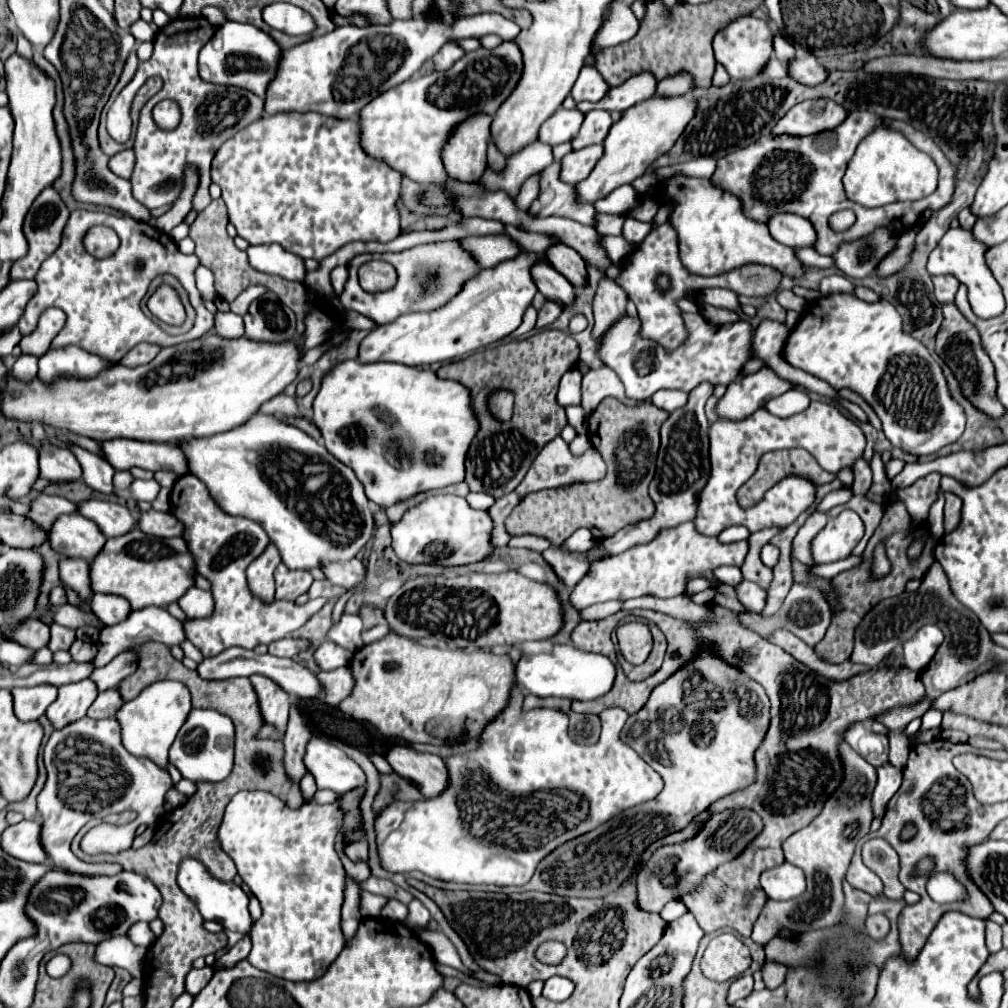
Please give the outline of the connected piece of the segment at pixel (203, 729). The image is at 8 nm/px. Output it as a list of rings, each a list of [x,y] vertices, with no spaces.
[[[206,708],[192,710],[188,722],[180,728],[174,744],[170,746],[170,762],[180,770],[182,778],[192,782],[220,782],[228,778],[234,766],[234,724],[228,716]]]

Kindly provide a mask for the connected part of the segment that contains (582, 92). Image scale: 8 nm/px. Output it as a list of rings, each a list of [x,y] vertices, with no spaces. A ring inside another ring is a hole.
[[[584,66],[570,94],[576,103],[580,101],[600,102],[606,96],[608,88],[610,86],[604,82],[600,74],[596,74],[592,66]]]

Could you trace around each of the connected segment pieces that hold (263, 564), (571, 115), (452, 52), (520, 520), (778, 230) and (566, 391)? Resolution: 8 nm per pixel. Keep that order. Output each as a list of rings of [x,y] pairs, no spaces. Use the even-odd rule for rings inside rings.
[[[270,542],[250,566],[248,566],[248,586],[256,596],[260,596],[264,602],[274,600],[274,570],[282,562],[280,552],[276,550],[274,542]]]
[[[560,108],[556,110],[556,114],[552,114],[552,118],[548,118],[548,122],[544,122],[544,126],[540,126],[538,140],[548,146],[570,142],[578,134],[582,120],[584,120],[582,112]]]
[[[448,42],[444,44],[434,56],[432,56],[432,62],[434,62],[434,70],[448,70],[454,66],[454,62],[464,56],[464,48],[460,48],[456,42]]]
[[[604,398],[590,416],[590,442],[596,450],[600,450],[606,462],[606,476],[598,482],[572,484],[528,494],[524,502],[514,508],[514,514],[506,518],[504,526],[508,534],[534,534],[546,538],[552,546],[560,546],[560,542],[564,542],[578,528],[588,528],[596,540],[604,540],[628,524],[648,520],[654,514],[648,484],[656,468],[660,426],[668,416],[670,414],[666,410],[656,408],[650,400],[628,406],[616,398]]]
[[[774,214],[772,220],[768,220],[768,230],[774,240],[790,248],[814,246],[816,242],[816,232],[812,224],[796,214]]]
[[[568,370],[562,376],[560,390],[558,390],[558,402],[562,406],[581,404],[581,380],[582,375],[578,370]]]

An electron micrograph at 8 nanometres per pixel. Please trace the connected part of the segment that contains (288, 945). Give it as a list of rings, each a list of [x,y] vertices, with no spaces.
[[[238,792],[230,804],[226,806],[226,814],[224,814],[224,822],[218,830],[218,840],[222,844],[222,848],[232,856],[232,860],[236,862],[238,866],[238,876],[250,886],[252,894],[260,900],[260,906],[262,906],[262,916],[260,920],[252,926],[250,930],[250,938],[252,938],[252,952],[248,954],[248,962],[262,970],[262,972],[268,972],[268,974],[274,974],[276,978],[284,978],[284,980],[292,980],[292,982],[310,982],[310,980],[316,980],[320,978],[328,966],[338,958],[342,946],[344,946],[344,936],[342,936],[342,930],[340,930],[340,910],[342,910],[342,904],[344,904],[344,866],[340,862],[340,856],[336,854],[334,850],[334,840],[336,840],[336,834],[340,832],[343,812],[340,812],[338,808],[338,798],[336,802],[328,802],[324,806],[320,804],[314,804],[314,802],[308,802],[304,804],[302,808],[298,810],[290,810],[288,806],[284,806],[284,802],[276,796],[272,796],[270,792]]]

